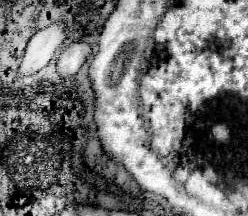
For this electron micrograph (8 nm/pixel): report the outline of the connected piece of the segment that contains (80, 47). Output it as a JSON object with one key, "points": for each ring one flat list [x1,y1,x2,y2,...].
{"points":[[76,42,76,44,70,44,68,48,64,48,58,56,58,62,56,62,56,72,62,80,66,80,68,76,76,74,80,70,80,66,84,64,86,56,88,56,88,46,82,44,82,42]]}

